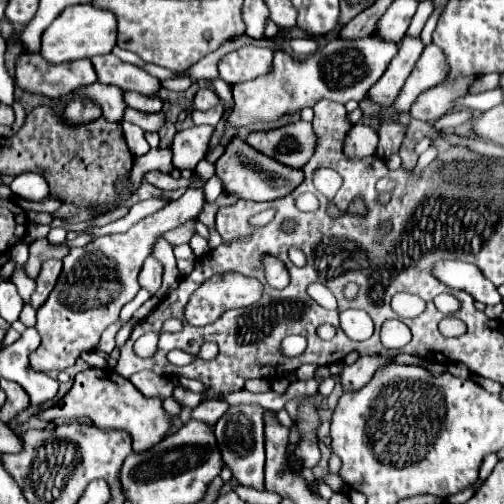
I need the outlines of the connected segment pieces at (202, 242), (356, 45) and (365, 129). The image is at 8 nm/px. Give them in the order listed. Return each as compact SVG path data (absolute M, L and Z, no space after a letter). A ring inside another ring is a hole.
M195 234L195 236L191 238L189 246L191 246L191 250L193 250L195 258L201 258L201 256L205 256L205 254L209 254L209 252L211 252L211 248L209 248L207 240L205 240L205 238L201 238L199 234Z
M379 34L357 40L331 38L323 48L305 58L293 58L287 52L277 50L273 60L273 72L233 86L235 110L229 116L229 122L233 128L251 126L257 120L273 122L283 114L313 106L321 98L339 104L347 104L349 100L359 102L367 96L369 88L383 76L395 54L397 44L381 38Z
M355 124L351 128L351 132L347 134L345 152L347 152L347 156L357 156L357 158L373 156L377 150L377 142L379 142L379 136L371 126Z

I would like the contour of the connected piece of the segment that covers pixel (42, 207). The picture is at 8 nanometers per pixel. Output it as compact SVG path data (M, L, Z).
M48 195L40 201L28 201L26 199L16 196L16 201L25 211L47 212L53 213L61 205L62 202L56 200L54 197Z

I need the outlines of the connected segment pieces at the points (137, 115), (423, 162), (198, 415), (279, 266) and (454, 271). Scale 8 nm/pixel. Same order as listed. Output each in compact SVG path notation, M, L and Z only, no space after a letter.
M133 108L125 110L125 120L137 124L139 128L143 128L145 132L159 132L161 126L165 124L165 112L157 112L157 114L145 114L145 112L137 112Z
M430 146L428 150L423 152L418 157L417 165L414 168L413 173L417 176L417 174L420 174L422 170L428 166L438 155L437 149L435 146Z
M207 400L207 402L203 402L203 404L199 404L199 406L195 408L193 418L195 418L195 420L203 420L203 422L207 422L207 424L215 424L217 418L219 418L227 408L229 408L229 404L223 402L223 400Z
M263 256L263 264L265 264L267 282L273 288L285 288L289 284L287 268L285 268L285 264L279 258L275 258L275 256Z
M443 260L443 262L437 262L433 274L435 274L435 278L439 278L449 288L465 290L477 302L483 302L487 306L495 306L501 302L497 288L491 284L491 280L487 280L481 274L481 270L475 264Z

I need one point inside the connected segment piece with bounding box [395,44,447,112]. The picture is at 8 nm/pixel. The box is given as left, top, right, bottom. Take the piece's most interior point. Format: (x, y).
(430, 70)

